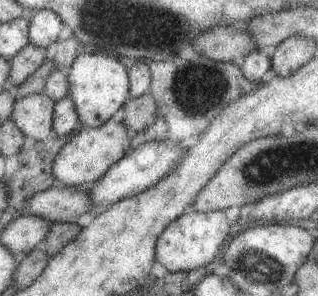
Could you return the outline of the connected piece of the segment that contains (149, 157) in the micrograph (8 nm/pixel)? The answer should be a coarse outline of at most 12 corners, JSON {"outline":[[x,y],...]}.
{"outline":[[160,141],[129,150],[86,187],[93,210],[160,180],[182,152]]}

